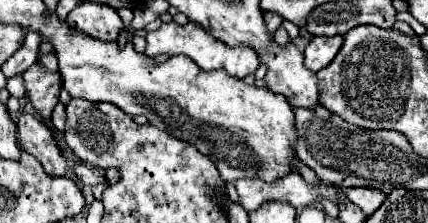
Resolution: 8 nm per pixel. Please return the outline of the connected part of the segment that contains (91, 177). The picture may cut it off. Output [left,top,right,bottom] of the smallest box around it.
[73,162,107,186]

